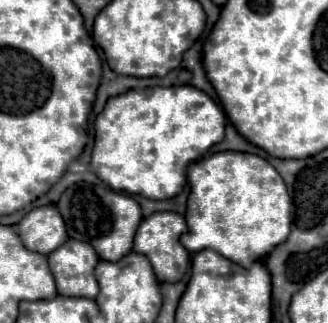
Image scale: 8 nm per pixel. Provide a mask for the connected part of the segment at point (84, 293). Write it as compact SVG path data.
M68 239L62 247L48 255L48 263L56 279L58 295L88 299L94 299L98 295L98 283L94 277L98 255L92 245Z

